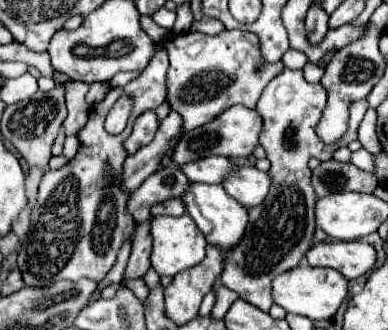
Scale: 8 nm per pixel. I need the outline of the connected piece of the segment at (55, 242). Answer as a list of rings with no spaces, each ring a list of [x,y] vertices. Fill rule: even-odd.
[[[160,50],[152,56],[142,76],[138,76],[124,88],[112,88],[100,104],[92,106],[88,124],[78,132],[78,154],[66,166],[48,170],[44,174],[38,188],[36,206],[32,208],[30,230],[18,254],[18,268],[28,286],[48,286],[50,282],[62,278],[76,282],[80,276],[88,276],[100,282],[116,262],[116,254],[122,242],[126,238],[132,238],[136,224],[126,208],[130,192],[122,190],[122,166],[128,156],[124,140],[130,136],[134,120],[144,110],[156,108],[166,100],[166,70],[166,50]],[[122,96],[132,98],[132,114],[124,132],[112,136],[104,130],[104,118],[114,102]],[[54,264],[60,264],[56,274]]]

